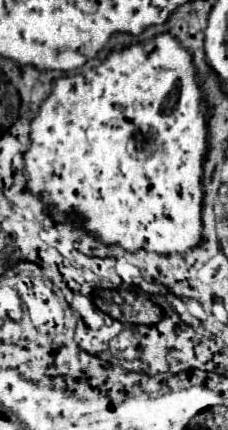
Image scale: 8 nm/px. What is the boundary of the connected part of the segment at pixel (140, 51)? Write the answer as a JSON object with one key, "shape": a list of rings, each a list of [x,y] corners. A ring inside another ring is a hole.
{"shape":[[[169,33],[159,35],[151,41],[131,45],[125,51],[113,51],[101,65],[91,71],[77,73],[71,77],[61,77],[53,81],[51,95],[43,101],[39,115],[31,123],[31,145],[25,153],[25,171],[29,177],[27,189],[33,191],[47,205],[47,215],[55,221],[63,221],[65,215],[77,213],[83,217],[83,227],[89,233],[99,235],[105,245],[121,245],[127,251],[147,249],[161,255],[169,253],[185,253],[193,249],[201,241],[201,165],[207,151],[207,117],[201,109],[201,89],[195,81],[195,67],[191,61],[191,53],[183,49]]]}

